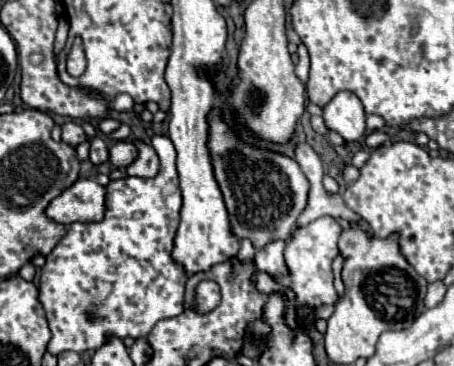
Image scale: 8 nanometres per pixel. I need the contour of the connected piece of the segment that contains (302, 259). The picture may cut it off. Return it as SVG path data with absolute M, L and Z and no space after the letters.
M321 217L313 223L299 227L291 233L287 245L285 245L285 265L289 269L287 275L273 277L283 287L289 287L295 293L295 307L309 307L317 309L321 305L335 305L337 303L337 291L333 287L333 271L331 263L339 255L339 235L341 225L333 217Z

